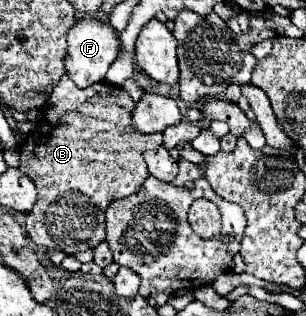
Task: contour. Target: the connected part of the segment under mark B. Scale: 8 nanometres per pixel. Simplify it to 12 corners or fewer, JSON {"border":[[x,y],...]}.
{"border":[[61,76],[23,138],[29,238],[105,240],[163,134],[131,126],[117,86]]}

